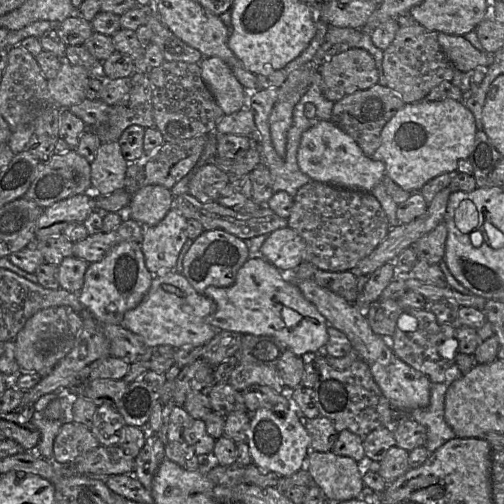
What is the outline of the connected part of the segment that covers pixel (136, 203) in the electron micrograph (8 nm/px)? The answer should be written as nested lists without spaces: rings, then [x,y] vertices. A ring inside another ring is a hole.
[[[146,185],[132,196],[129,216],[141,225],[157,225],[173,207],[174,197],[161,185]]]

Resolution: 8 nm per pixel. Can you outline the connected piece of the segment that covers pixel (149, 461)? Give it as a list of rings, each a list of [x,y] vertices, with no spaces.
[[[147,435],[145,444],[134,459],[134,472],[131,476],[151,489],[153,477],[165,458],[165,444],[155,435]]]

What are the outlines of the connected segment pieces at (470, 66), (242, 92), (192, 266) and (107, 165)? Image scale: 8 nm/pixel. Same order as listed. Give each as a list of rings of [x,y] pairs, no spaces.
[[[438,33],[438,43],[453,68],[460,72],[488,67],[493,54],[479,51],[464,36]]]
[[[205,57],[199,65],[202,79],[224,115],[235,113],[246,107],[249,92],[220,58]]]
[[[205,230],[192,241],[184,255],[182,274],[194,289],[204,295],[207,287],[229,287],[234,284],[237,273],[250,258],[250,251],[245,240],[224,230]]]
[[[118,142],[102,143],[90,166],[94,195],[109,195],[124,189],[128,162]]]

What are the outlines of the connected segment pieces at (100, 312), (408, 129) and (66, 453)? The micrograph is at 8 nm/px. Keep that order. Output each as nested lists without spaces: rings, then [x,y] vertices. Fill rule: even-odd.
[[[125,241],[113,247],[102,260],[89,264],[78,297],[99,323],[119,325],[124,314],[143,300],[152,279],[140,244]]]
[[[445,99],[406,103],[384,126],[381,144],[373,158],[382,161],[386,175],[409,192],[418,192],[440,174],[456,171],[460,160],[468,159],[474,146],[475,118],[462,101]]]
[[[63,423],[53,444],[53,459],[69,463],[77,457],[96,449],[100,443],[91,430],[81,423]]]

